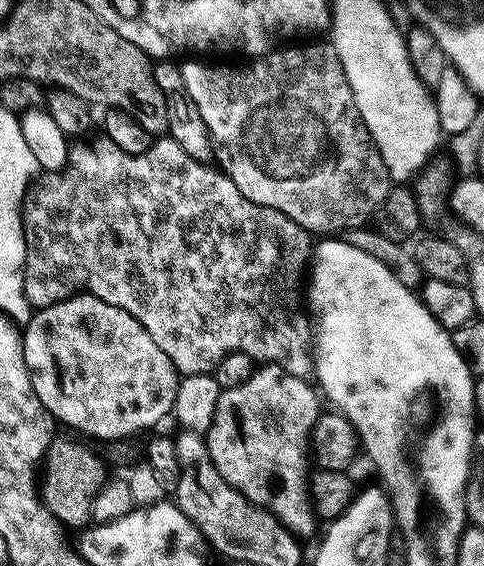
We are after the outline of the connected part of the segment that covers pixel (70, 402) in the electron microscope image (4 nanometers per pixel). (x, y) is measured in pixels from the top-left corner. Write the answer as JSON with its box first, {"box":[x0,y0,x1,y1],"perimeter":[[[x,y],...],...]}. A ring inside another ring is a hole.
{"box":[22,293,180,441],"perimeter":[[[75,293],[50,307],[37,308],[22,331],[22,348],[32,389],[59,424],[67,423],[86,435],[113,441],[137,436],[137,431],[156,426],[174,410],[180,376],[168,353],[152,341],[148,329],[132,313],[124,313],[124,309],[108,305],[95,295]]]}

